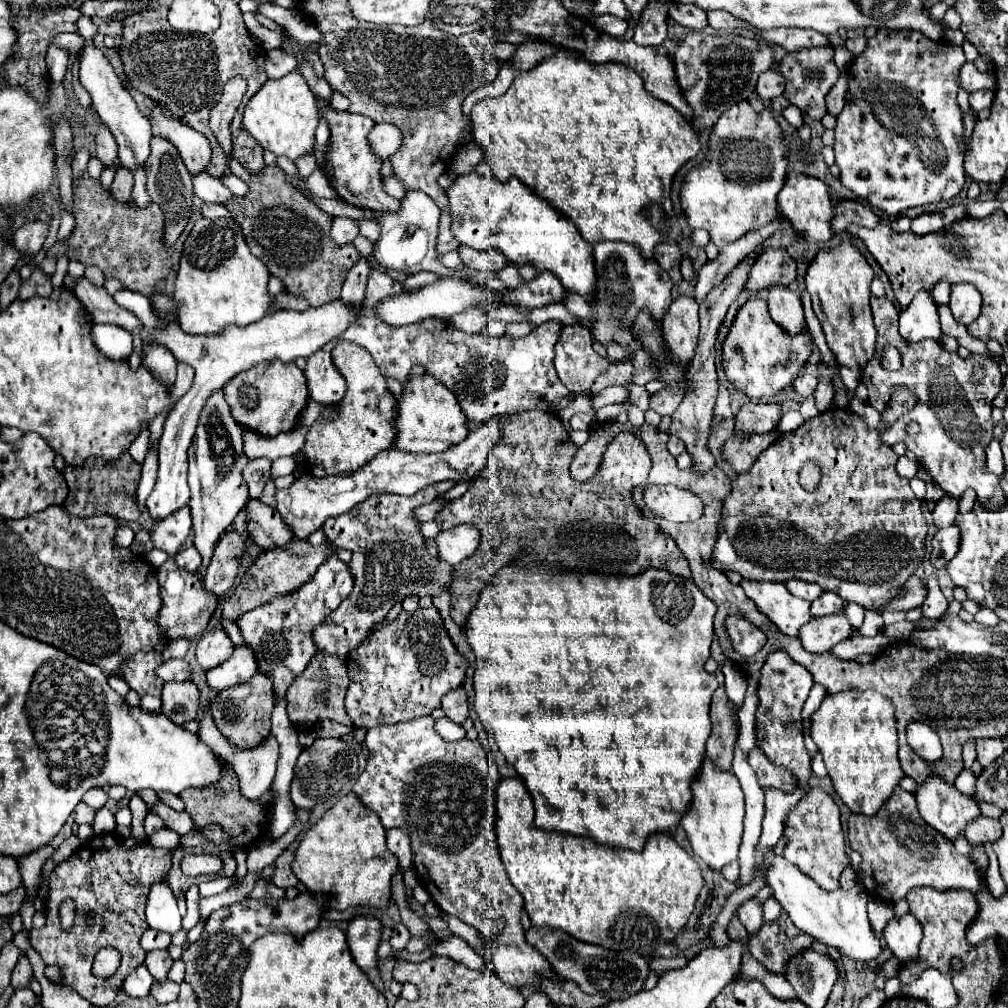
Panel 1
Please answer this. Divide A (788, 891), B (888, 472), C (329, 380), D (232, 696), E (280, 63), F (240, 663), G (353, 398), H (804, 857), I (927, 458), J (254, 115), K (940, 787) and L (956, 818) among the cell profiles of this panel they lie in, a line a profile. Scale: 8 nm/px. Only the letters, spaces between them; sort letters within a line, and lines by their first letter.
A
B
C
D
E
F
G
H
I
J
K L

